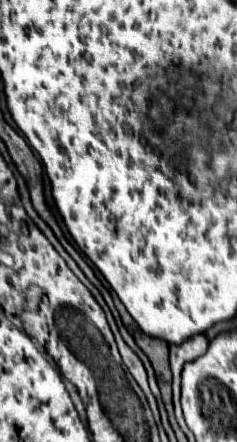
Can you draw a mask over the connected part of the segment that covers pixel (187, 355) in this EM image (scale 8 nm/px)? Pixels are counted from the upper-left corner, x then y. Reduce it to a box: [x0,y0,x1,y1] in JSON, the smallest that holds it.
[169,333,209,423]

